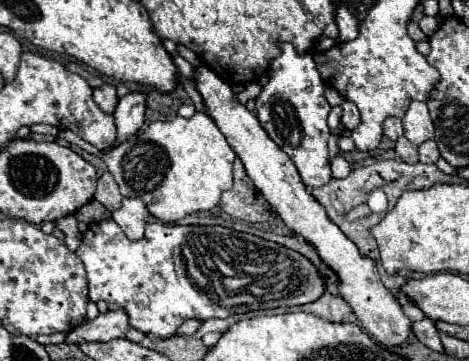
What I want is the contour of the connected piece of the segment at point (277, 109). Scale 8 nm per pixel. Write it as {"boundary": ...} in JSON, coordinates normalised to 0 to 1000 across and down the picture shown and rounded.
{"boundary":[[[597,119],[597,136],[597,158],[576,175],[576,224],[546,269],[546,319],[576,385],[627,446],[648,512],[674,524],[708,496],[699,435],[704,352],[695,341],[704,285],[691,269],[695,235],[661,147],[635,152],[618,119]]]}

